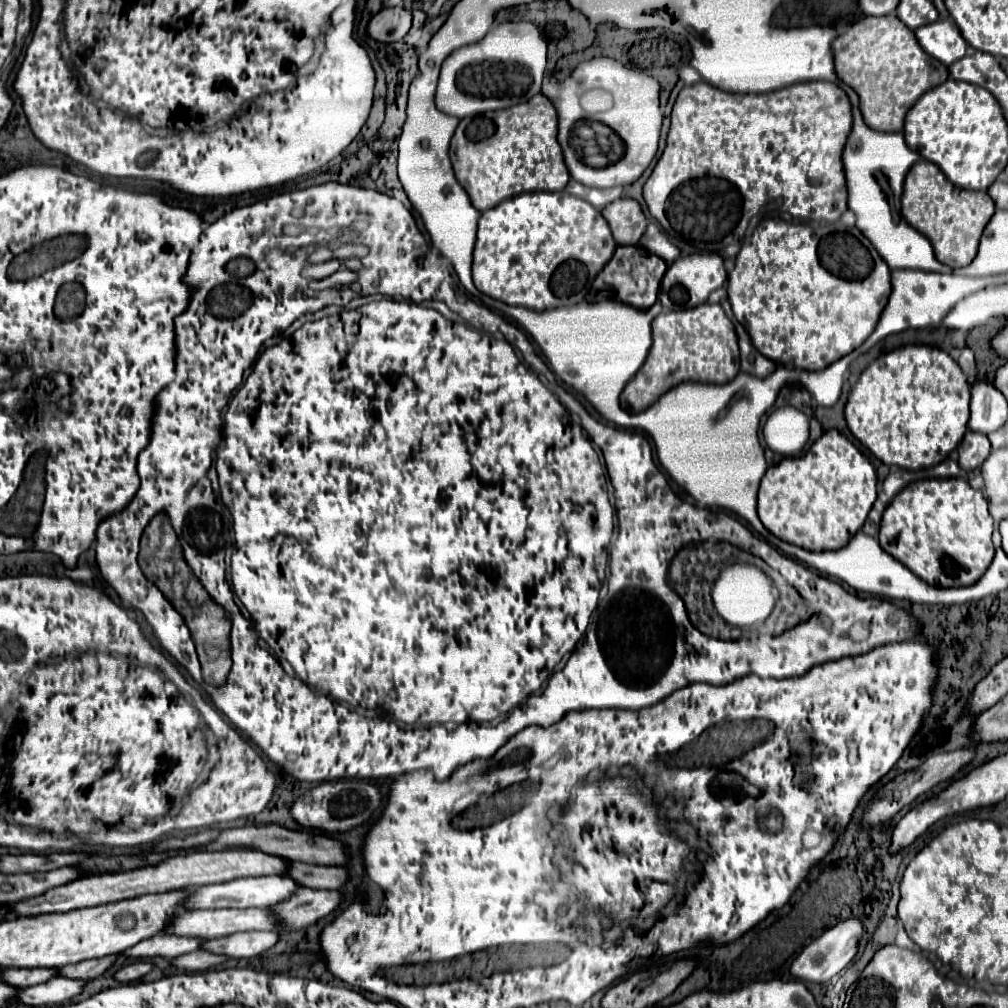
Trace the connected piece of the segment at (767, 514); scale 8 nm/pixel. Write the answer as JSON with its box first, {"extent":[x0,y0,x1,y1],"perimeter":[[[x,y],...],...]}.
{"extent":[759,429,877,551],"perimeter":[[[837,429],[825,431],[799,461],[787,457],[771,465],[759,487],[759,519],[775,537],[807,551],[835,551],[847,545],[877,499],[877,475],[869,459]]]}

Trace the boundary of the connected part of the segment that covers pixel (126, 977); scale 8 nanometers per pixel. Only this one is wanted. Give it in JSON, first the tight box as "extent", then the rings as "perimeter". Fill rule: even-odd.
{"extent":[115,961,151,983],"perimeter":[[[133,961],[133,963],[127,963],[123,965],[121,969],[115,971],[115,979],[119,983],[135,983],[135,981],[141,981],[143,975],[147,975],[151,971],[151,963],[145,963],[145,961]]]}

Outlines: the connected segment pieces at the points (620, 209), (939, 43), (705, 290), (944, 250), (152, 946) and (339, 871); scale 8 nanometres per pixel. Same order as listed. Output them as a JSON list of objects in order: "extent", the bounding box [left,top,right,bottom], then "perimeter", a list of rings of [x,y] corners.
[{"extent":[603,199,647,245],"perimeter":[[[617,199],[609,203],[603,211],[617,245],[637,245],[641,235],[645,233],[647,219],[635,199]]]},{"extent":[913,21,967,65],"perimeter":[[[935,21],[931,25],[917,27],[913,33],[923,51],[945,65],[959,61],[967,51],[967,43],[953,23]]]},{"extent":[661,253,727,307],"perimeter":[[[693,253],[679,257],[665,273],[661,291],[669,293],[673,285],[681,285],[689,293],[685,307],[697,307],[707,301],[709,293],[723,287],[727,271],[719,253]]]},{"extent":[901,159,995,267],"perimeter":[[[919,159],[907,173],[901,197],[901,213],[905,221],[921,231],[933,245],[935,257],[949,267],[965,267],[975,259],[979,237],[995,213],[995,203],[983,191],[959,189],[941,173],[941,169]]]},{"extent":[121,935,201,959],"perimeter":[[[155,935],[151,939],[139,941],[139,945],[127,949],[121,953],[125,959],[147,959],[147,957],[163,957],[163,959],[173,959],[183,953],[191,953],[199,949],[201,939],[187,939],[187,937],[177,937],[177,935]]]},{"extent":[283,863,349,889],"perimeter":[[[291,863],[283,875],[291,877],[301,887],[311,889],[339,889],[349,879],[349,871],[345,867],[307,863]]]}]

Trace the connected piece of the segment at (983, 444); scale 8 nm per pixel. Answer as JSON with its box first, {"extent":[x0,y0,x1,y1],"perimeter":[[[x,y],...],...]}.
{"extent":[957,431,989,471],"perimeter":[[[967,431],[963,441],[959,443],[957,451],[959,451],[959,465],[965,469],[965,471],[973,471],[977,467],[983,465],[983,461],[987,459],[989,455],[989,439],[985,435],[979,435],[975,431]]]}

